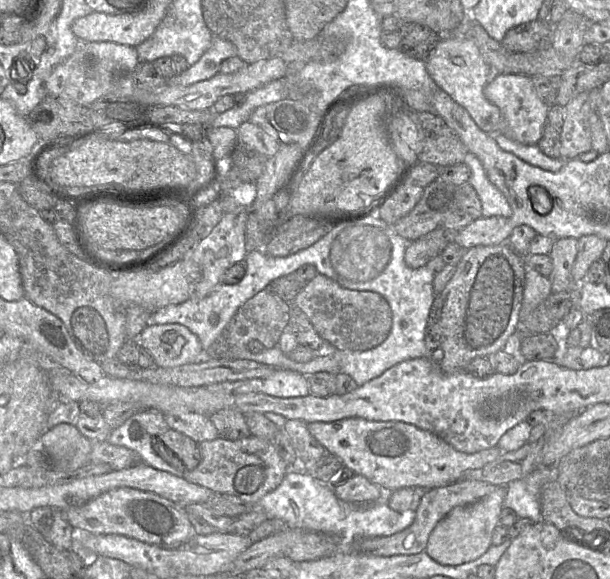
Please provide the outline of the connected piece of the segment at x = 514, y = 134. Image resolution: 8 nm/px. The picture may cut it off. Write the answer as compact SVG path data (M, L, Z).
M523 74L492 75L490 81L484 88L483 93L486 99L500 110L506 123L505 136L507 138L524 145L537 145L547 124L549 107L538 96L530 76Z

